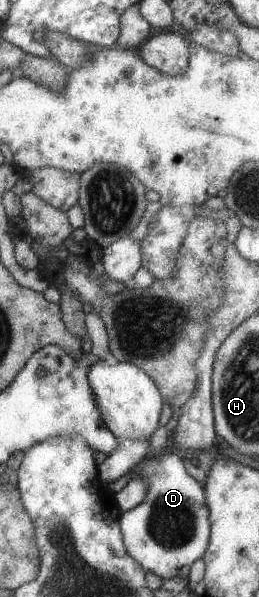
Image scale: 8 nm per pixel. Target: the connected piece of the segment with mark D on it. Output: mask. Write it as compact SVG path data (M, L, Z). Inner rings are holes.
M173 453L143 457L129 471L135 467L139 467L138 471L130 479L142 478L146 482L146 492L134 508L120 513L117 522L122 542L145 572L154 573L162 580L187 577L191 563L202 557L209 545L210 520L205 488L185 471L182 459Z

